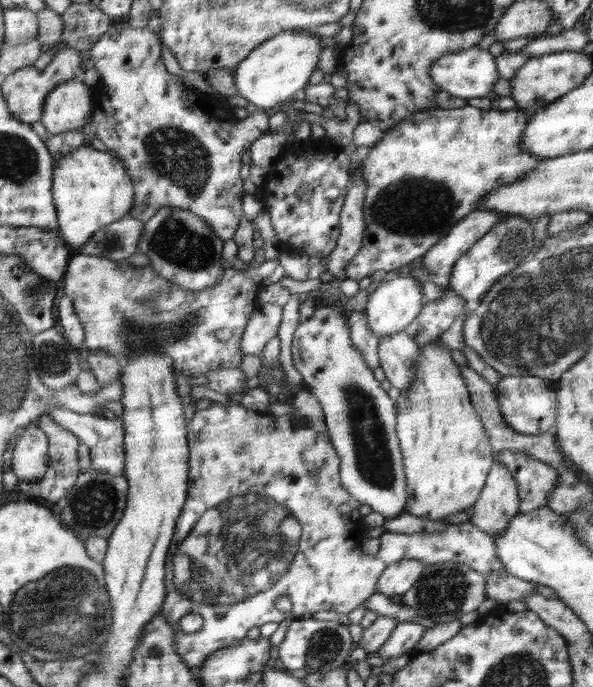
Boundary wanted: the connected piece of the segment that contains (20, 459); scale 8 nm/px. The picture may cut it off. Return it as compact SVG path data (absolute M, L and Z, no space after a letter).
M37 427L27 429L14 443L12 472L20 481L37 483L48 468L49 442Z

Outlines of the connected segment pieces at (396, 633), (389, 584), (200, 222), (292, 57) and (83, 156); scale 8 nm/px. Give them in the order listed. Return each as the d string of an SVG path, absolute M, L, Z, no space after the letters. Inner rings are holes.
M413 620L398 623L390 638L378 650L378 657L384 657L389 662L389 660L397 658L399 655L412 653L426 630L422 624Z
M402 559L388 566L377 579L376 592L400 600L403 594L418 580L426 564L416 559Z
M163 206L145 223L138 252L149 257L156 274L190 292L213 288L224 271L222 239L200 216L175 206Z
M284 31L276 34L254 50L234 70L234 85L237 94L262 110L292 99L293 95L306 87L310 76L317 70L320 52L320 36Z
M91 145L88 147L74 149L67 156L64 156L56 165L53 164L53 186L52 197L54 206L57 211L57 222L60 234L64 241L72 250L78 249L78 246L86 244L90 237L98 233L101 229L120 221L123 217L128 216L135 202L135 187L132 178L124 169L123 163L120 162L113 153L109 151L95 150Z

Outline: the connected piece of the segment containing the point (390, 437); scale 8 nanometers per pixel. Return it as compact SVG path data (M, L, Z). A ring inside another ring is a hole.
M341 294L334 304L321 305L304 323L300 323L293 335L291 345L294 368L322 406L324 424L331 444L340 457L339 474L342 486L361 504L368 504L374 512L391 519L404 517L406 508L407 478L404 474L402 455L397 437L397 401L394 401L374 377L373 368L366 365L364 355L350 339L348 317L344 315L344 297Z

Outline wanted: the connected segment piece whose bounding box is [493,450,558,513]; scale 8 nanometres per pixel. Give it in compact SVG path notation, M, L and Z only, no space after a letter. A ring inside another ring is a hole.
M518 450L496 452L493 454L493 459L498 459L514 475L518 483L520 511L525 513L544 507L552 490L556 488L558 471L554 467Z

